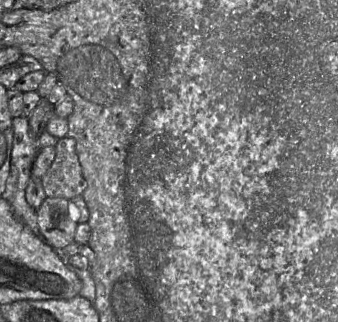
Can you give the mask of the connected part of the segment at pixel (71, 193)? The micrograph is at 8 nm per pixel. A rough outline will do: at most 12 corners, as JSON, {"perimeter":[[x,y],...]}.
{"perimeter":[[74,138],[55,145],[41,182],[47,197],[71,200],[86,182]]}

